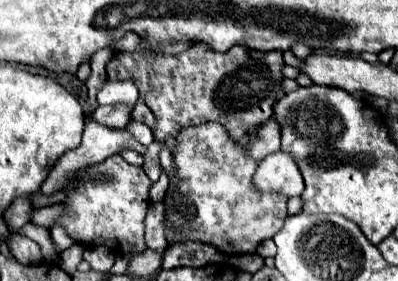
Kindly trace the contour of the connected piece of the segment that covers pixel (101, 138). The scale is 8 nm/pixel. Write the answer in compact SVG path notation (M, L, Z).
M88 119L80 147L76 147L76 149L72 149L72 151L66 151L66 153L58 159L58 163L56 163L54 169L50 171L48 179L42 183L42 189L40 189L40 191L42 191L44 195L52 195L52 193L60 191L62 185L64 185L68 179L72 179L72 175L74 175L80 167L88 167L88 165L100 163L100 161L104 161L104 159L108 159L108 157L112 157L112 155L122 153L124 149L134 149L134 151L138 151L141 155L144 155L147 151L147 147L144 147L136 141L134 135L132 135L126 127L124 127L124 129L110 129L110 127L100 125L100 123L94 121L94 119Z

